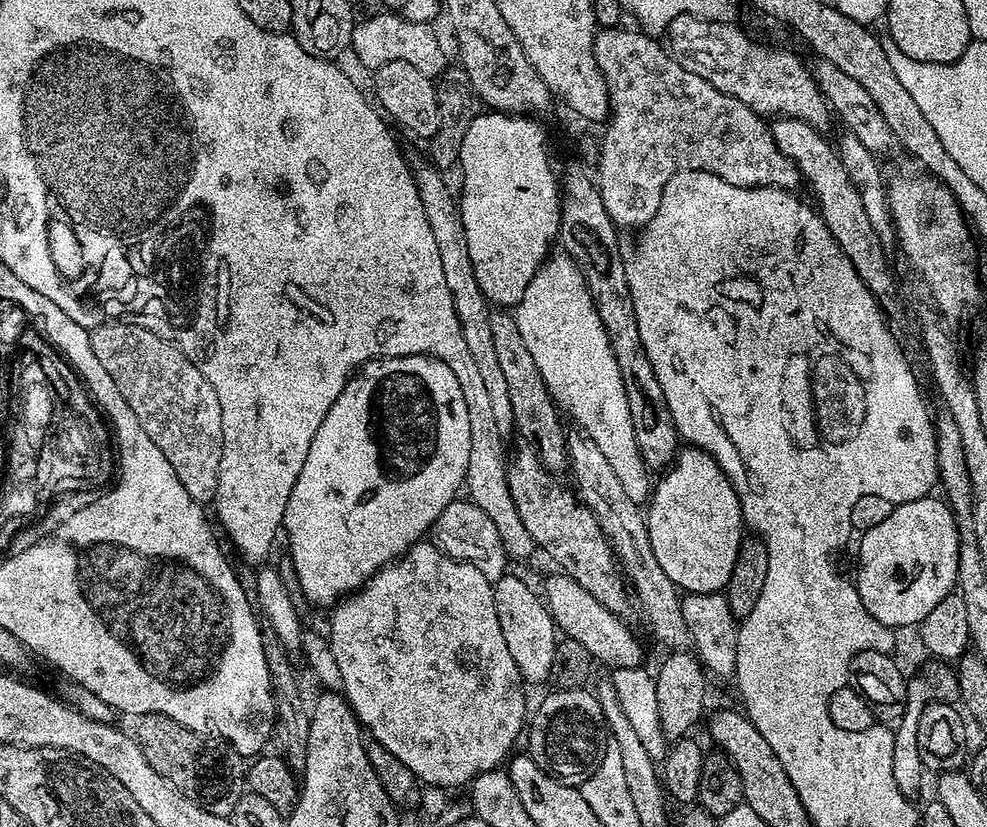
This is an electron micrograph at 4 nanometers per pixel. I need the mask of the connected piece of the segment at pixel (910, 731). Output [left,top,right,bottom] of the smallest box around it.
[891,662,960,800]

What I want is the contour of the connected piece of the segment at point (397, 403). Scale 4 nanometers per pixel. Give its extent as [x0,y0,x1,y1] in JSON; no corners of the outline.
[282,356,470,605]

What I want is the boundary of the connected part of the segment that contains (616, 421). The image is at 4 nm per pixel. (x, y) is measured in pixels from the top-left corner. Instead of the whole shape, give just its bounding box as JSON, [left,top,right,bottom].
[514,254,650,505]

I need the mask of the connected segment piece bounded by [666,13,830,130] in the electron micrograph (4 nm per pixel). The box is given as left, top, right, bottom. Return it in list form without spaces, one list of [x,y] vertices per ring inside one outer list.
[[[684,13],[670,22],[666,31],[666,47],[679,64],[686,66],[698,78],[706,78],[710,86],[738,98],[746,106],[765,118],[783,118],[789,116],[795,120],[804,120],[811,128],[827,129],[830,120],[830,105],[821,94],[820,88],[812,78],[812,73],[792,52],[783,52],[780,48],[767,48],[756,40],[751,40],[736,24],[722,20],[704,20],[700,15]]]

